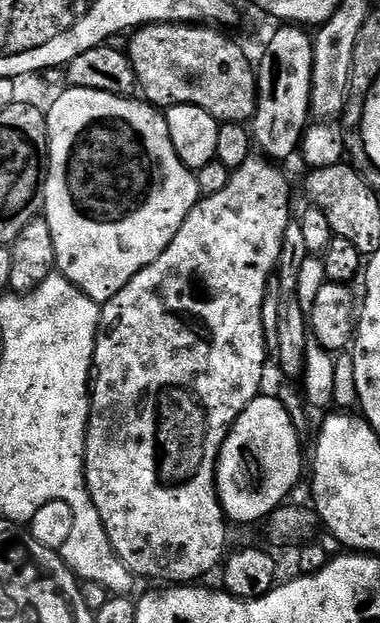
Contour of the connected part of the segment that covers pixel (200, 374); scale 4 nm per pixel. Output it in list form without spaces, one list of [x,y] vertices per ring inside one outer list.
[[[253,156],[249,160],[245,160],[245,164],[241,164],[231,175],[229,184],[225,184],[225,188],[221,188],[221,192],[217,192],[208,198],[200,197],[199,202],[189,212],[189,216],[185,220],[185,224],[181,224],[181,228],[177,232],[177,236],[173,236],[173,240],[169,244],[169,248],[165,248],[165,252],[161,252],[161,256],[157,256],[157,260],[153,260],[153,264],[149,264],[141,272],[137,272],[137,276],[133,276],[133,280],[129,280],[129,284],[125,284],[125,288],[121,288],[121,292],[117,292],[117,296],[113,296],[108,302],[102,303],[101,313],[99,315],[99,332],[95,336],[95,361],[93,363],[93,385],[91,387],[91,415],[89,416],[89,424],[87,425],[87,456],[85,459],[85,473],[87,476],[87,490],[91,493],[93,504],[97,508],[97,512],[101,512],[101,520],[107,529],[109,536],[109,544],[113,548],[113,552],[117,552],[117,556],[124,564],[131,569],[131,573],[136,579],[152,578],[155,582],[163,582],[159,584],[195,584],[206,576],[210,570],[218,571],[221,563],[224,561],[227,550],[227,526],[229,527],[229,519],[224,514],[221,504],[219,503],[219,494],[215,490],[215,465],[219,462],[219,453],[227,439],[227,433],[233,428],[233,424],[237,420],[237,416],[241,416],[241,412],[245,412],[245,408],[249,408],[249,404],[254,398],[260,397],[263,386],[263,369],[267,366],[267,357],[269,351],[267,348],[267,337],[263,331],[261,324],[261,304],[265,296],[265,284],[269,280],[271,274],[276,273],[276,266],[279,257],[281,256],[282,240],[285,236],[287,225],[293,220],[291,214],[291,186],[287,183],[287,178],[278,170],[280,168],[274,161],[270,161],[263,156]]]

